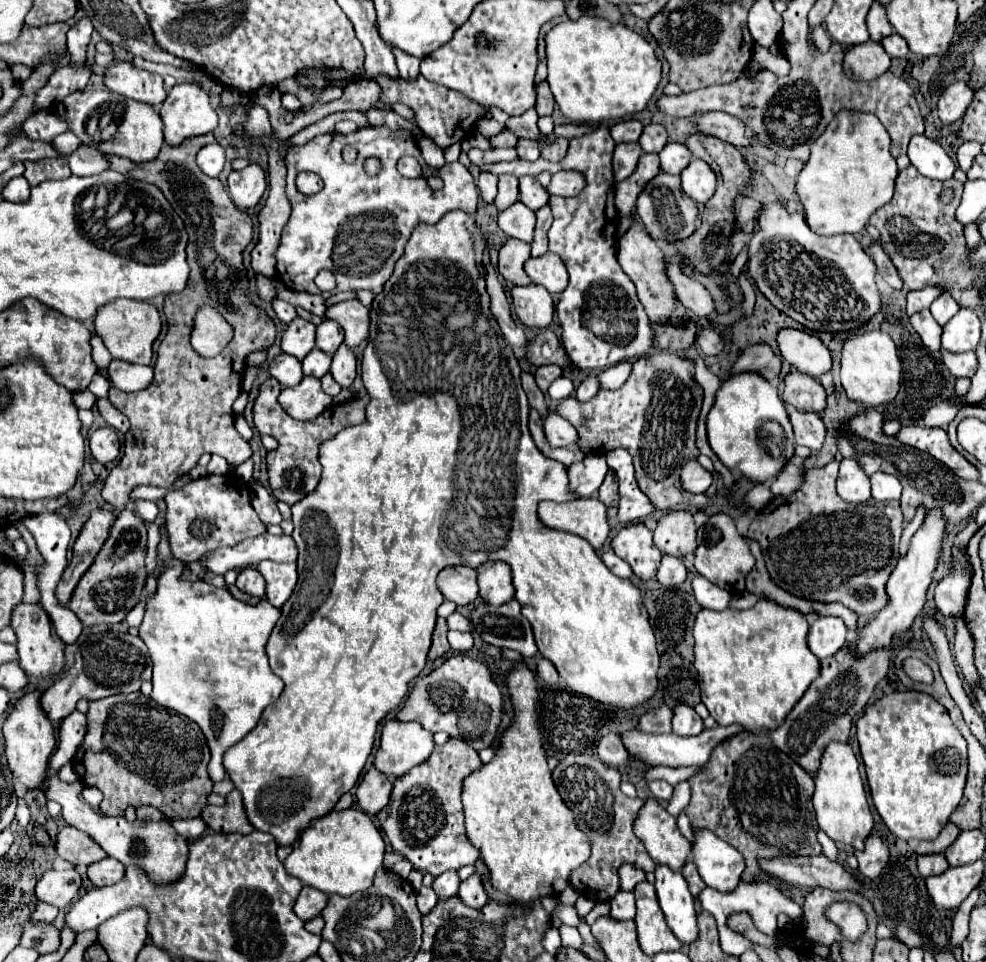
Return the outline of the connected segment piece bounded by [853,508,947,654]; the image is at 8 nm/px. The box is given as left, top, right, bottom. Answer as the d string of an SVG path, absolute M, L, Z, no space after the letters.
M941 508L927 510L921 528L911 538L907 554L903 558L899 558L895 570L889 576L889 582L887 582L889 602L887 602L887 606L857 634L857 638L853 642L857 654L865 654L867 650L871 650L875 646L887 646L891 642L893 634L907 630L913 624L913 620L921 614L945 538L947 538L947 518L943 516L943 510Z

